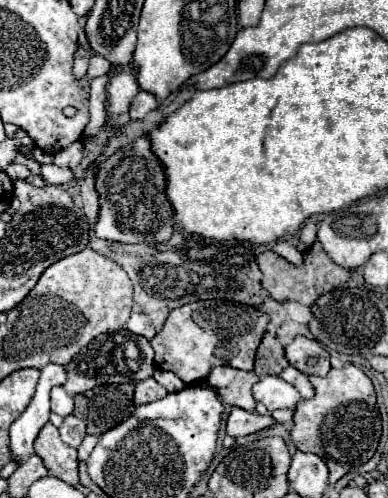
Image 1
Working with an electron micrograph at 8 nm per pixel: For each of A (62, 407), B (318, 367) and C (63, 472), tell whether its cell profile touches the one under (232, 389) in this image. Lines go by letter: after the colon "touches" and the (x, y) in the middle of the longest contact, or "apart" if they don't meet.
A: apart
B: apart
C: apart

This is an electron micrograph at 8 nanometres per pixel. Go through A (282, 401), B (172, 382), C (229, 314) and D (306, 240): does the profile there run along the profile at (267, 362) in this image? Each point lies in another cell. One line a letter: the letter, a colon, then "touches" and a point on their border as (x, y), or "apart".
A: touches (269, 374)
B: apart
C: touches (256, 350)
D: apart

